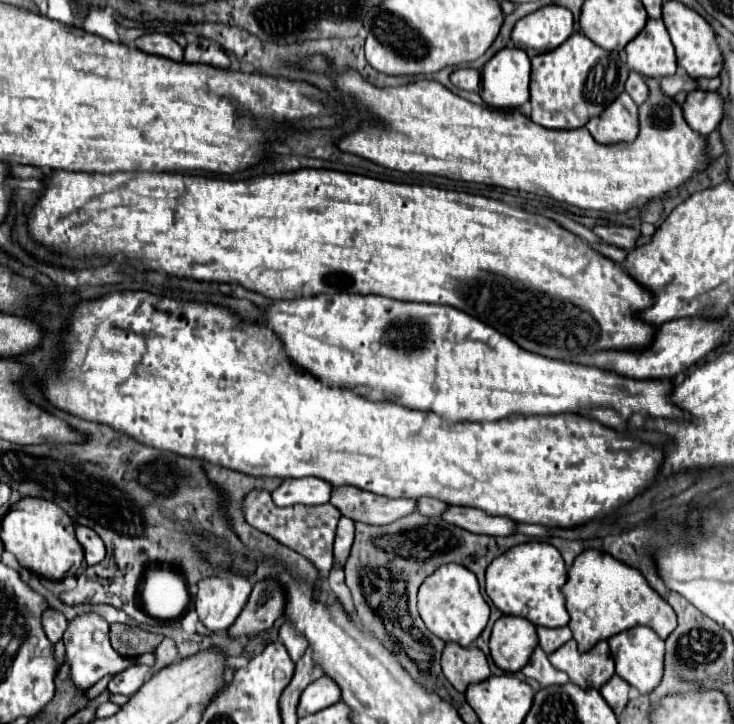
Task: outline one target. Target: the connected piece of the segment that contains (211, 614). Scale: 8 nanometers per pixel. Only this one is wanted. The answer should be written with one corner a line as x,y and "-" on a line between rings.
224,573
202,579
194,599
200,621
210,631
226,631
240,615
250,591
250,581
238,573

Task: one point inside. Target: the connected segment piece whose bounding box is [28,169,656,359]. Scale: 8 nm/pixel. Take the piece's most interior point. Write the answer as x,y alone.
329,232

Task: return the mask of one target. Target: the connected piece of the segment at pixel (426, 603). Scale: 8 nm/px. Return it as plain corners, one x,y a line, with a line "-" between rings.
448,563
444,567
436,569
432,575
428,575
424,579
424,583
420,585
418,613
424,621
424,625
428,627
428,631
432,631
436,637
440,637
446,643
454,641
462,647
468,647
484,631
488,617
490,617
490,607
480,593
476,575
472,571
468,571
466,567

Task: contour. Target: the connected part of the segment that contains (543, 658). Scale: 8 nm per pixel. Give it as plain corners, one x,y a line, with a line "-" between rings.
536,647
534,653
530,655
530,661
528,665
522,669
522,673
526,677
532,677
536,679
540,685
548,687
548,685
562,685
562,683
568,683
568,675
564,675
564,671
558,671
556,667
550,665
548,661
548,655

